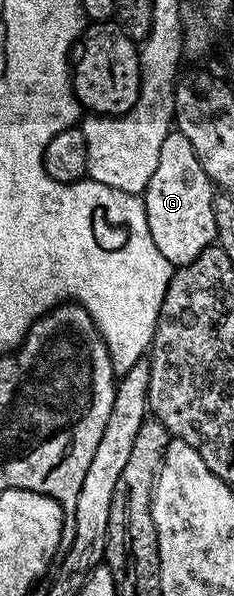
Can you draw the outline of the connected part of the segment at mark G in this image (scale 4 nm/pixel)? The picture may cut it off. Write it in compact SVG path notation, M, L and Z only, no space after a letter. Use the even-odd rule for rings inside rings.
M179 130L169 131L159 148L159 165L155 165L151 181L147 181L143 202L152 240L159 253L174 267L190 263L216 242L214 198L215 184L203 173L203 165L199 165L191 141Z

